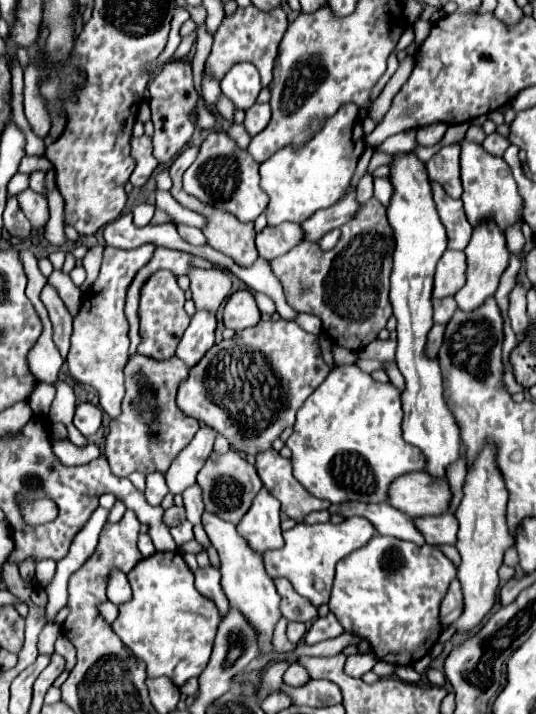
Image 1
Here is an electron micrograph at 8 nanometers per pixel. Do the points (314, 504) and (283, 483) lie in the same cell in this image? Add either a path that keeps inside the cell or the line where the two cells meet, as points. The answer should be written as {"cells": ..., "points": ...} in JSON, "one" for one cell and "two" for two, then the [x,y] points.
{"cells":"one","points":[[297,495]]}

